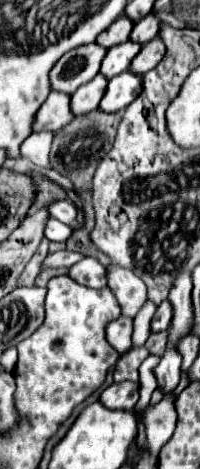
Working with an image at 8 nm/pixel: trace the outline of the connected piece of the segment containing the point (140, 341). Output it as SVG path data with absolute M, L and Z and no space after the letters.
M146 300L146 304L140 308L138 316L134 318L134 334L132 334L132 342L134 346L144 346L144 342L150 336L150 320L156 312L156 304L152 300Z

